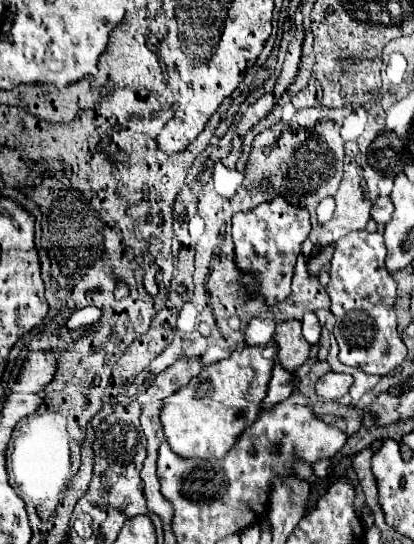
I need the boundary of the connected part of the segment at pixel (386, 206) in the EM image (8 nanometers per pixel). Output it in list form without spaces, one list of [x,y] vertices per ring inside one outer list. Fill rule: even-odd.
[[[387,196],[379,198],[373,204],[373,208],[371,208],[371,218],[377,224],[389,224],[391,222],[391,216],[393,216],[393,202],[391,202],[391,198],[387,198]]]

